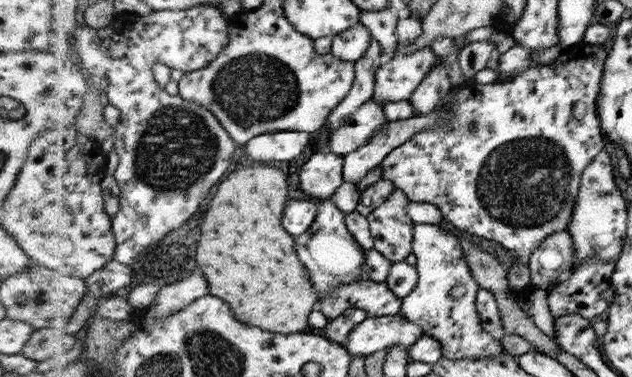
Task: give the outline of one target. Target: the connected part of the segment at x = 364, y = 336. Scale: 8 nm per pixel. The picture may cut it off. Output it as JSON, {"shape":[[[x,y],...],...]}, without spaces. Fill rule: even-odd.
{"shape":[[[401,313],[367,317],[348,332],[341,345],[355,357],[365,356],[390,346],[413,346],[422,333],[422,327]]]}

